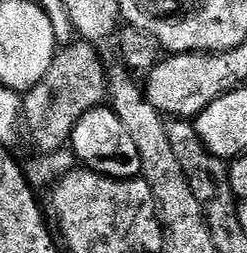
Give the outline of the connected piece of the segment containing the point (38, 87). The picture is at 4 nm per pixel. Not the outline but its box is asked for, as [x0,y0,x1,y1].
[20,40,108,153]

